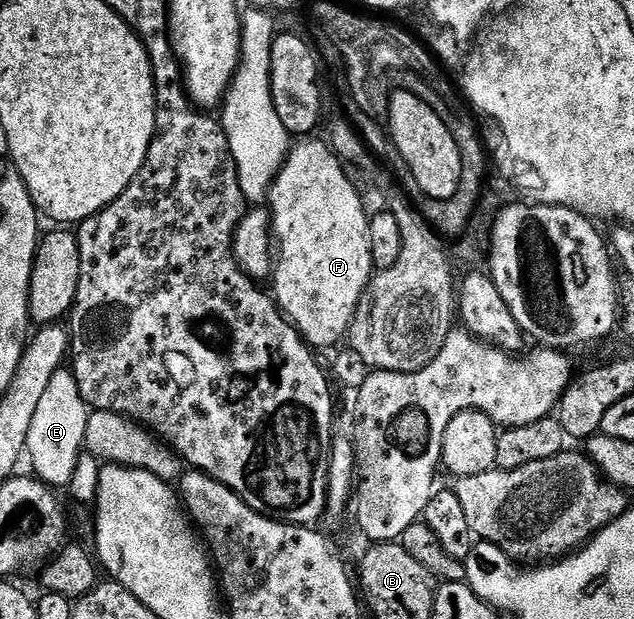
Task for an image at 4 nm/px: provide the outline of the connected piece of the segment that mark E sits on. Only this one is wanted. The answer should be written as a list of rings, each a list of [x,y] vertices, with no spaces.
[[[72,370],[57,371],[40,398],[25,447],[28,461],[33,462],[32,474],[42,483],[54,489],[68,488],[75,474],[76,463],[83,454],[90,414],[91,408],[79,397]]]

